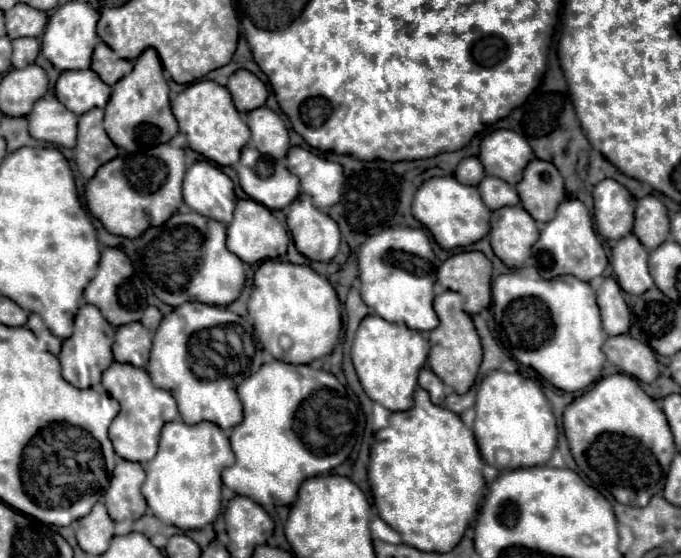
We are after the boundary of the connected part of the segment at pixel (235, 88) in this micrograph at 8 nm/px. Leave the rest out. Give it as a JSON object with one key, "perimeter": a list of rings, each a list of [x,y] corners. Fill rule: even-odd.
{"perimeter":[[[237,70],[229,76],[227,90],[233,96],[235,108],[239,112],[251,112],[253,108],[261,108],[269,96],[267,86],[249,70]]]}

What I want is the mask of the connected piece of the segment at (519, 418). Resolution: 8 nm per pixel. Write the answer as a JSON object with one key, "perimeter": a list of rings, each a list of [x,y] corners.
{"perimeter":[[[507,364],[504,372],[495,370],[487,374],[477,392],[475,402],[475,424],[473,432],[479,444],[479,450],[487,464],[495,466],[495,452],[507,450],[511,454],[511,468],[531,468],[547,464],[555,446],[557,446],[557,422],[551,412],[551,404],[545,398],[543,390],[529,378],[521,374],[509,374]]]}

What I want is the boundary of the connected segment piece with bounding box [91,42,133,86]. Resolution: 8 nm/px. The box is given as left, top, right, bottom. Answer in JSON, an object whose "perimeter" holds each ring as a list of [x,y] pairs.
{"perimeter":[[[101,42],[93,52],[91,68],[101,76],[101,80],[105,80],[105,84],[113,86],[117,80],[131,72],[133,62],[119,58],[105,42]]]}

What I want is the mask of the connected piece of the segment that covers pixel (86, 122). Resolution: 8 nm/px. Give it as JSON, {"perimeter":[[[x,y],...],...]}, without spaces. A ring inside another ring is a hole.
{"perimeter":[[[93,108],[79,116],[79,136],[73,148],[77,168],[83,178],[93,178],[97,168],[117,156],[115,144],[103,130],[103,110]]]}

